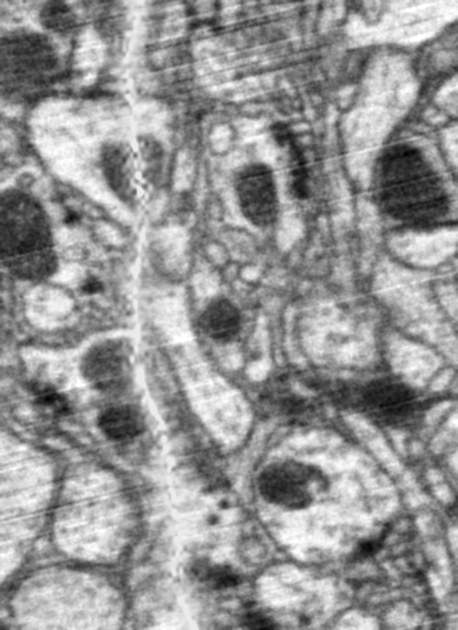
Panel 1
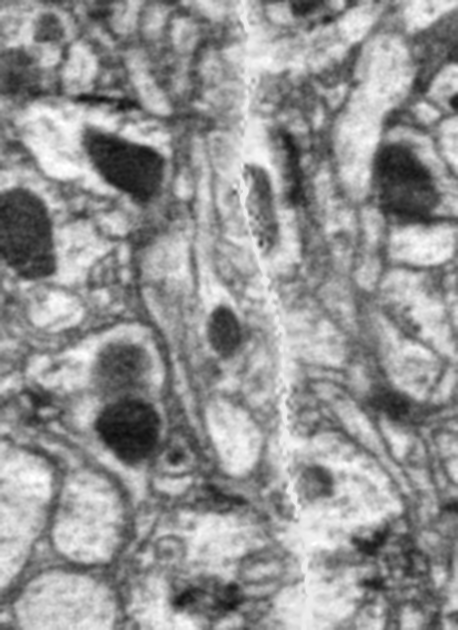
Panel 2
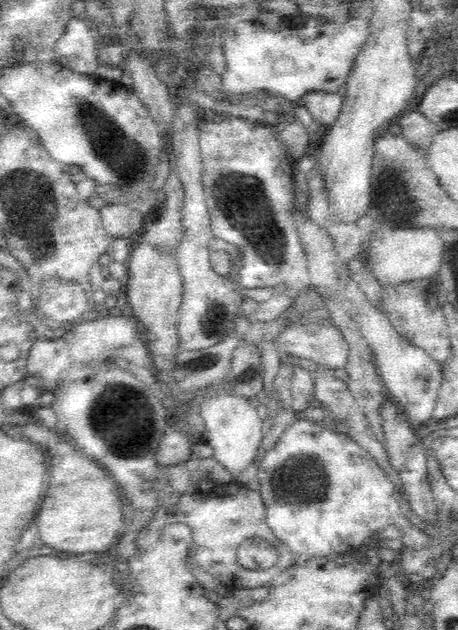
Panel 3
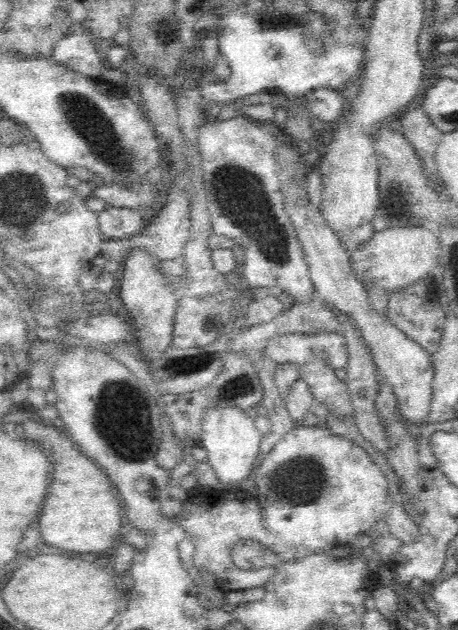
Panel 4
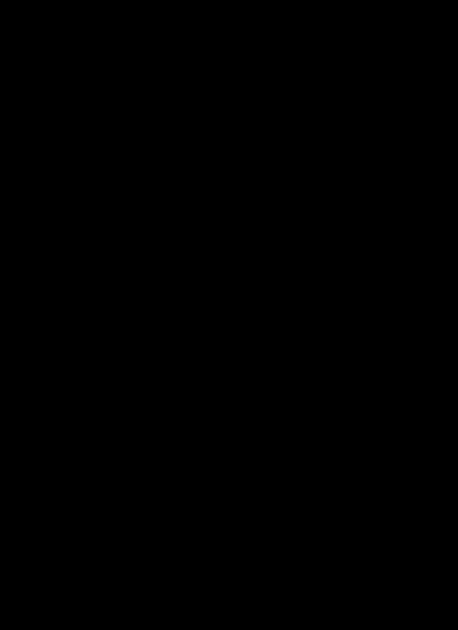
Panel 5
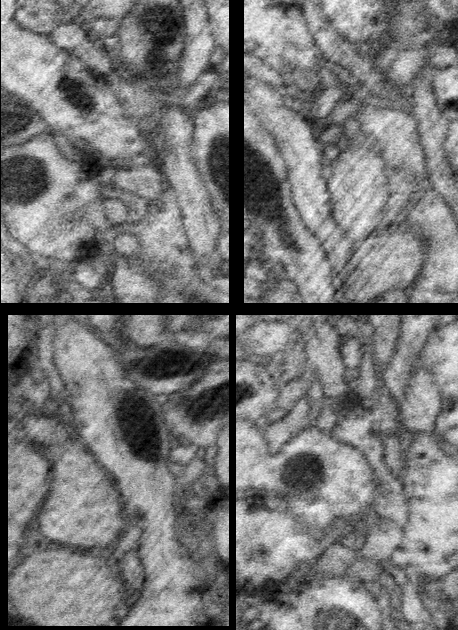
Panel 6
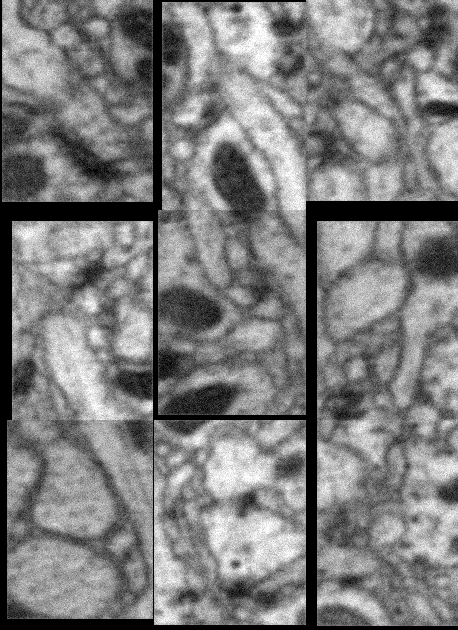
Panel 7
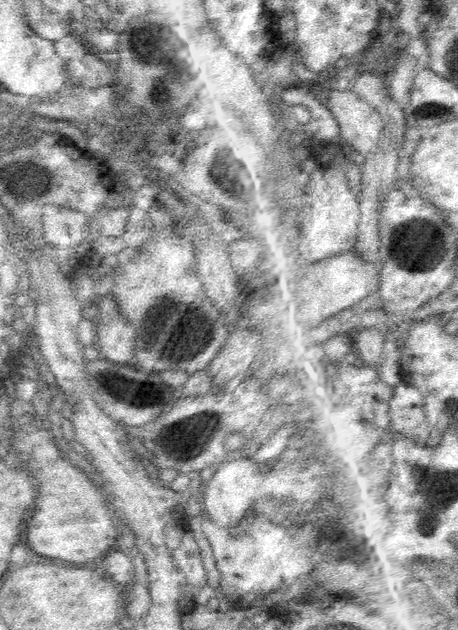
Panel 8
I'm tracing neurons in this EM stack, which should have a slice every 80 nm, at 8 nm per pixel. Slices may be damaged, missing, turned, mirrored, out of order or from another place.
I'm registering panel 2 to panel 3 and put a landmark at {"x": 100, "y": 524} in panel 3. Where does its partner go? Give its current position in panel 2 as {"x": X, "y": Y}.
{"x": 102, "y": 536}

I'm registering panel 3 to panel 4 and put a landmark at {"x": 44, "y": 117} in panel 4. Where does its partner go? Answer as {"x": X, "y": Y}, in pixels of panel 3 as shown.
{"x": 46, "y": 113}

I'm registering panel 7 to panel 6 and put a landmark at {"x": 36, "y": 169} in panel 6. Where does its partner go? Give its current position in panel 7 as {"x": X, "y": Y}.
{"x": 34, "y": 170}

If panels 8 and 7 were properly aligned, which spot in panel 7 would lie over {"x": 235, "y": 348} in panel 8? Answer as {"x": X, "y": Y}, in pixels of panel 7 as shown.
{"x": 237, "y": 333}

